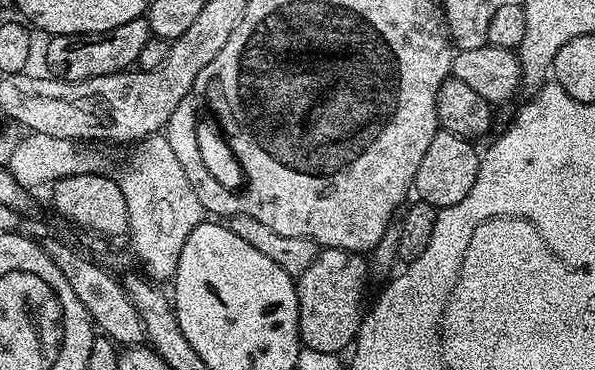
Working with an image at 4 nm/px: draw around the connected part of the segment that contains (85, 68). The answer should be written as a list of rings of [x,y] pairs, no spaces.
[[[147,16],[130,19],[130,23],[122,23],[122,27],[114,27],[105,33],[52,35],[47,38],[44,61],[52,68],[49,70],[64,81],[85,81],[91,77],[123,73],[136,65],[138,54],[152,36]]]

